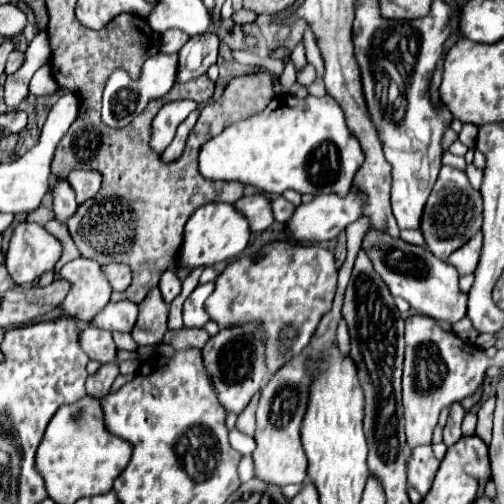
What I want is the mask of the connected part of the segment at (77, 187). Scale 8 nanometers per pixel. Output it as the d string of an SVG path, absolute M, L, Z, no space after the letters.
M71 171L67 181L73 187L79 205L95 197L101 187L101 175L97 171Z

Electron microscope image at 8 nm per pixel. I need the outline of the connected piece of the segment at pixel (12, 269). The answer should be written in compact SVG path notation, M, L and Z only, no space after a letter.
M19 223L5 253L5 267L17 285L29 285L61 257L61 243L37 223Z

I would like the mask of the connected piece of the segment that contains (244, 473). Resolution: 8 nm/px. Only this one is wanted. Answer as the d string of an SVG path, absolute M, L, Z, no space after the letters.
M241 457L241 461L239 461L239 479L245 483L245 481L249 481L251 477L253 477L253 459L251 457Z

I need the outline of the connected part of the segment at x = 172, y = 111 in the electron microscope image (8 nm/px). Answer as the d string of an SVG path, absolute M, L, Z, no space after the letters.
M189 99L171 101L161 107L161 111L155 115L151 123L151 143L149 143L157 155L161 155L167 149L167 145L175 137L179 123L185 121L187 115L195 109L197 109L197 103L191 103Z

